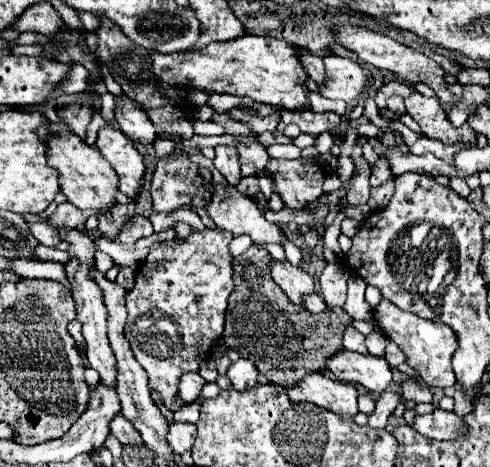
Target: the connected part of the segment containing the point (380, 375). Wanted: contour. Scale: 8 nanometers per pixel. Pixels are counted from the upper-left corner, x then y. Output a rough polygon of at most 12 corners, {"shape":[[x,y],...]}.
{"shape":[[339,351],[327,369],[381,395],[393,371],[385,357]]}

